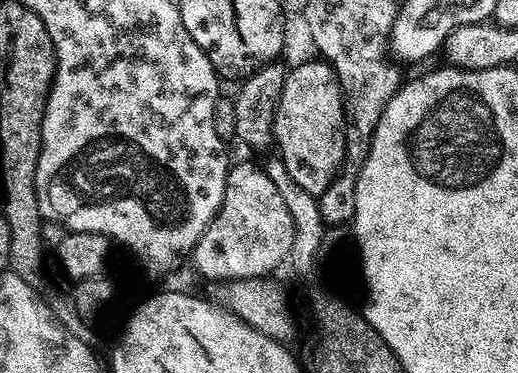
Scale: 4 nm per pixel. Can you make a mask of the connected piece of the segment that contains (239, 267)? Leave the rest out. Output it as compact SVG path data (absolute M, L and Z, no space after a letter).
M234 163L225 179L221 209L194 246L191 261L209 282L268 277L291 250L292 238L291 214L268 174L258 165Z

